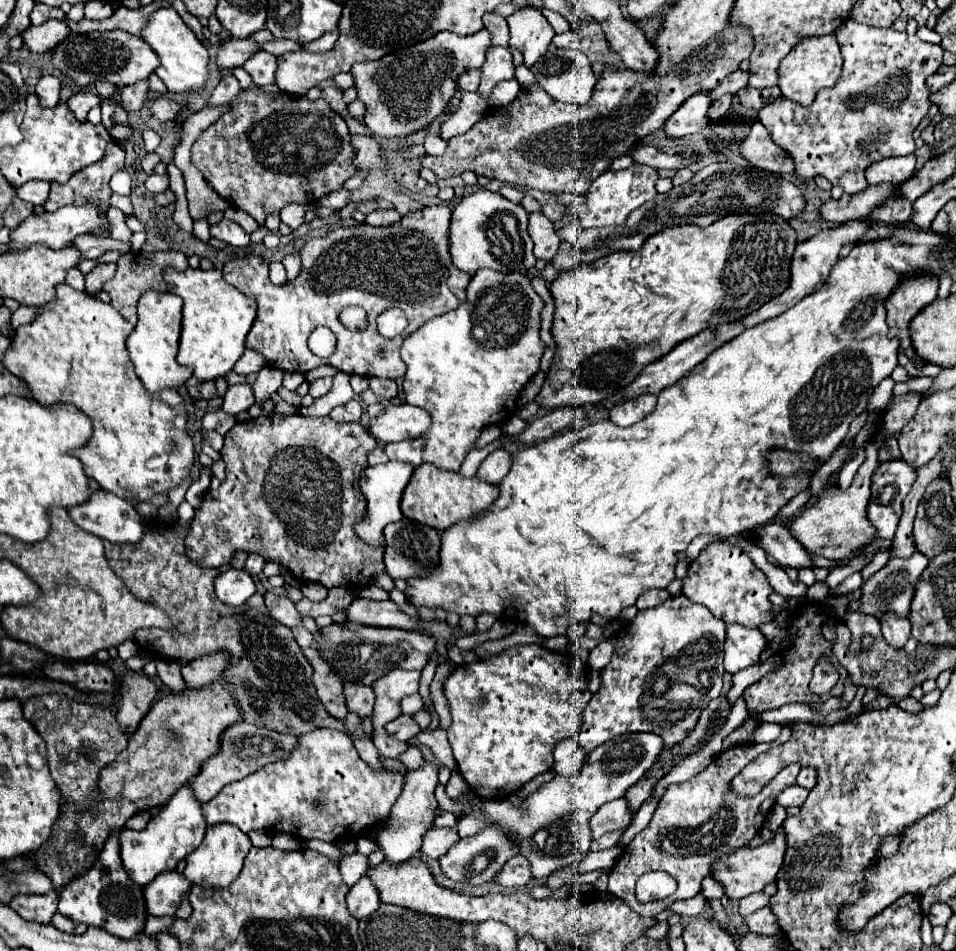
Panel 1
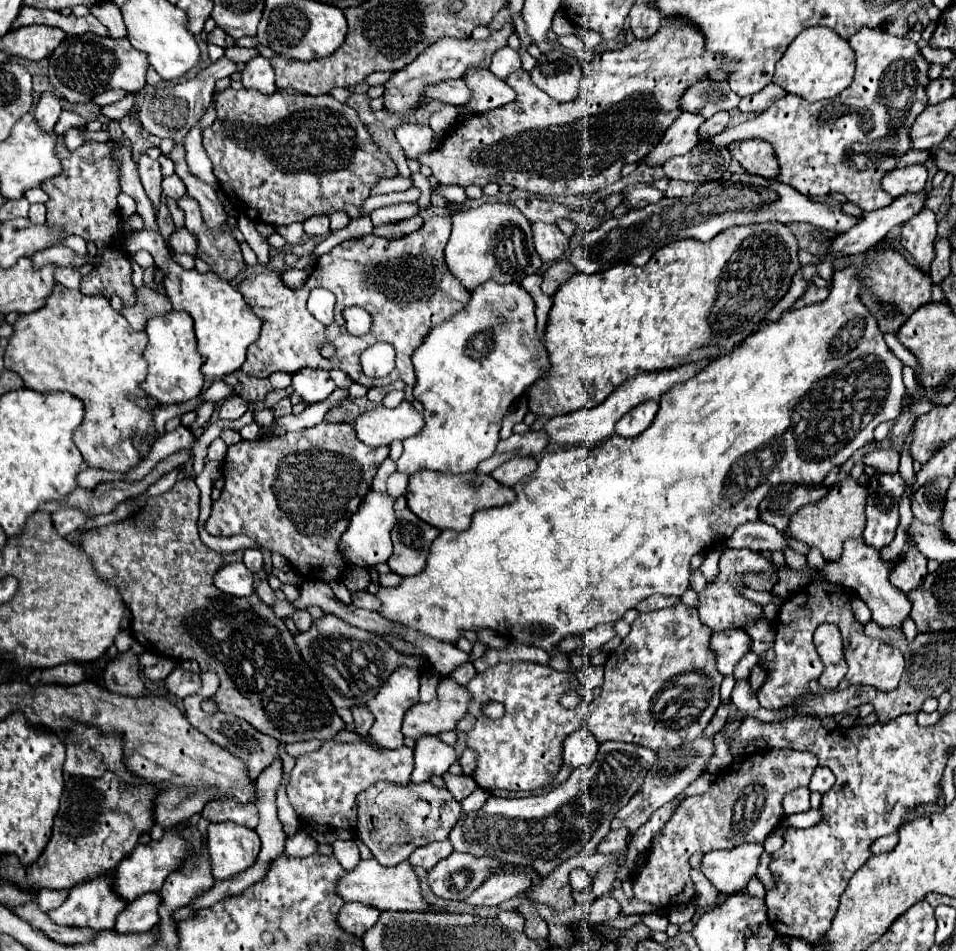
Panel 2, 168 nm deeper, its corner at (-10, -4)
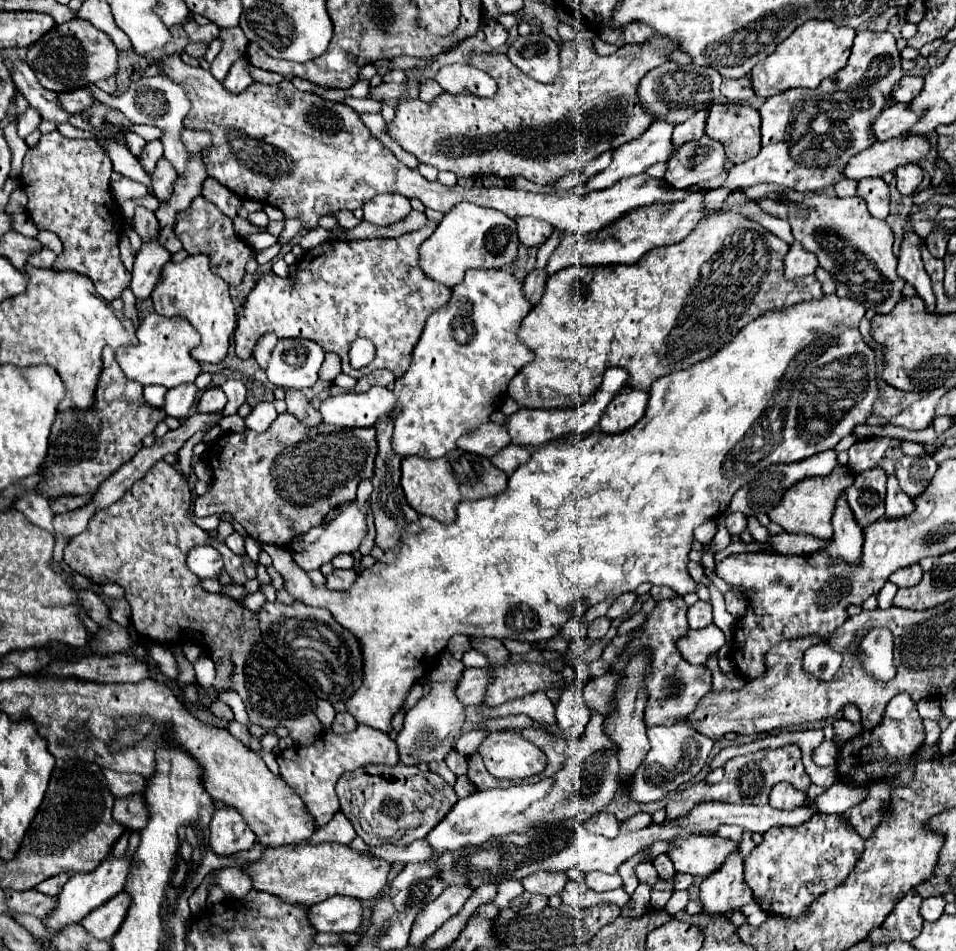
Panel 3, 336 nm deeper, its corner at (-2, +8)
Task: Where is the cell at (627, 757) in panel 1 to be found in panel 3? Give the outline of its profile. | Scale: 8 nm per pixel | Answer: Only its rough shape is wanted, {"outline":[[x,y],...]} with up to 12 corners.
{"outline":[[593,712],[563,770],[479,790],[435,830],[437,854],[585,824],[619,790],[617,746]]}

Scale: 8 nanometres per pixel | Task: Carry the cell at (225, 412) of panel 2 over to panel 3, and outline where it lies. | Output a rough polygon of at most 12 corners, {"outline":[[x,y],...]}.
{"outline":[[211,386],[201,394],[197,410],[221,412],[227,404],[225,392]]}

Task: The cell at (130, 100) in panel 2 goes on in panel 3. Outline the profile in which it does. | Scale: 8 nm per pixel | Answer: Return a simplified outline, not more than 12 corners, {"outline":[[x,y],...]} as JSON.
{"outline":[[89,88],[59,94],[71,114],[87,112],[95,98]]}

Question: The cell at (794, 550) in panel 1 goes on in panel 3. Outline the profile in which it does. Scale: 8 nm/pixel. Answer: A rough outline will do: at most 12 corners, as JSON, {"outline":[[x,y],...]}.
{"outline":[[739,512],[727,516],[731,536],[747,532],[747,516]]}

